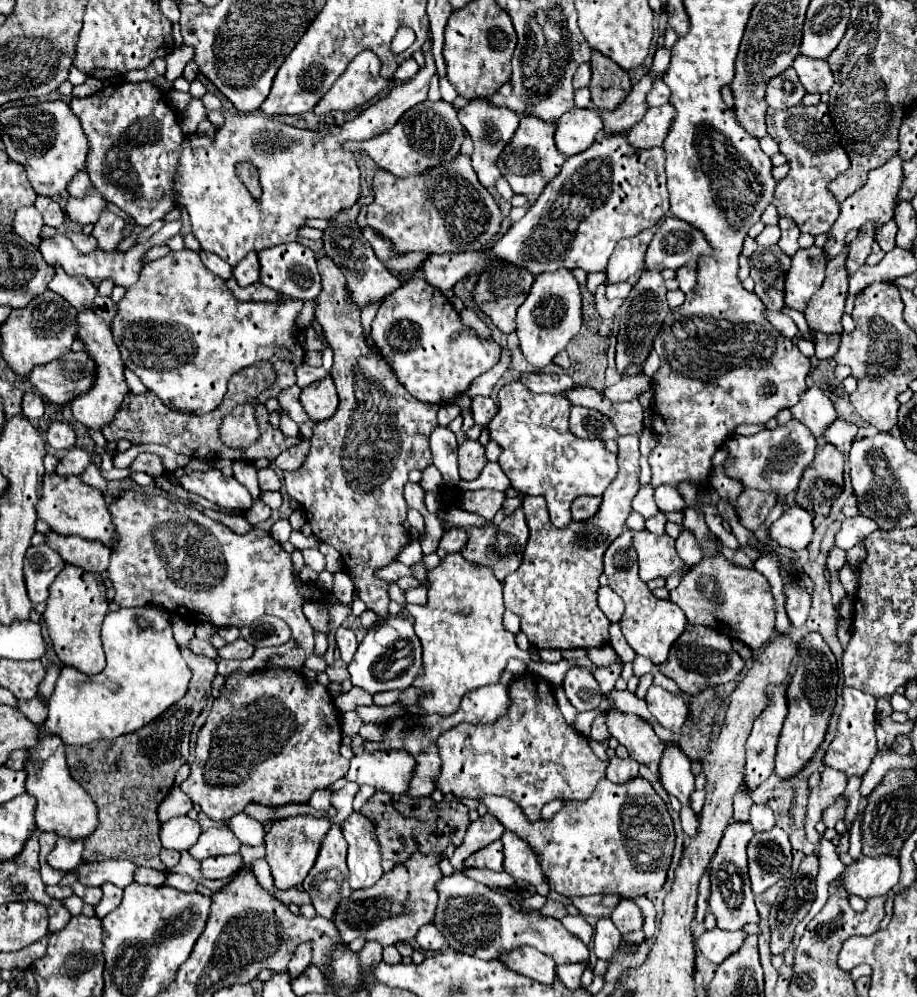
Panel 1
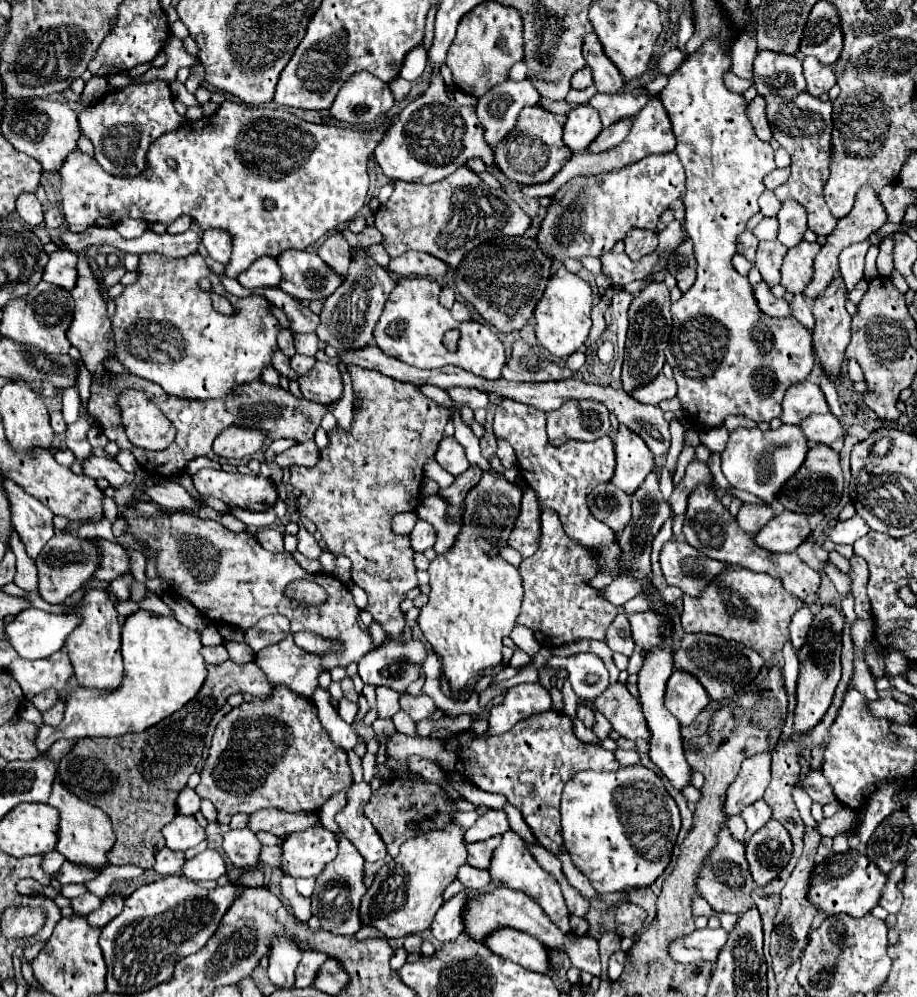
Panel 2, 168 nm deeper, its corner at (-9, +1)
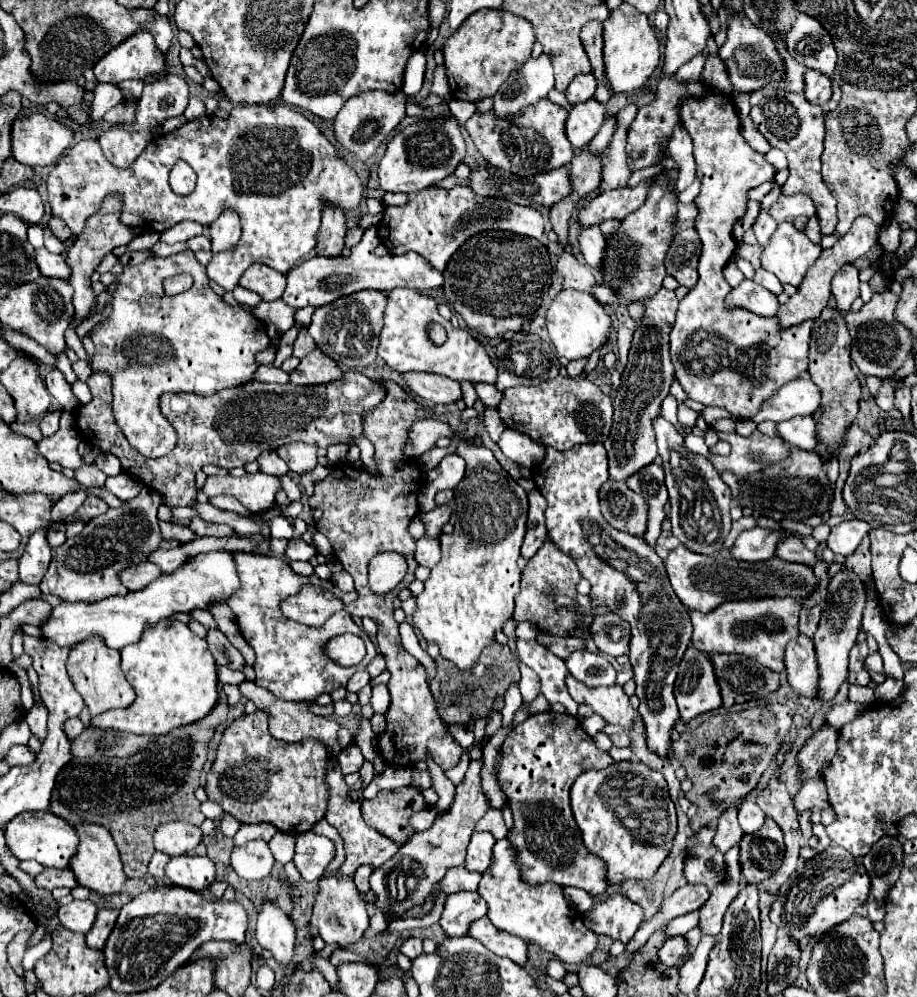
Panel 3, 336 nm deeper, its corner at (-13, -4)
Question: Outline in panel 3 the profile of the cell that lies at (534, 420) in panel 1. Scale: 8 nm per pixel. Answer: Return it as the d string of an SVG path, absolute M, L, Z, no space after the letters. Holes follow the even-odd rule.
M580 444L568 452L546 448L544 460L534 468L534 482L546 498L548 538L570 554L580 574L592 584L590 596L596 606L608 606L632 626L630 662L634 668L640 716L646 726L648 748L668 760L674 724L680 720L674 700L678 664L692 640L688 608L674 594L660 556L642 540L612 528L598 504L598 490L610 478L608 456L602 444Z

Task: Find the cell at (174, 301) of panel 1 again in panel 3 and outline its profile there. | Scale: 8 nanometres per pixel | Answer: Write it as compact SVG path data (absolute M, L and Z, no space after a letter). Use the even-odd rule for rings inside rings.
M178 252L168 258L150 256L146 262L136 266L126 266L118 278L118 286L112 298L112 314L102 322L94 332L92 340L96 352L92 356L92 370L108 372L112 376L112 394L114 394L114 418L122 428L128 442L146 458L160 458L176 446L176 430L170 426L166 416L160 412L160 396L168 390L172 382L194 382L194 394L212 396L220 390L240 386L252 380L258 362L254 356L270 348L270 338L266 334L264 322L250 316L240 306L230 306L218 296L208 282L206 268L196 260L194 252ZM190 274L194 284L190 290L178 296L166 296L162 282L166 276Z

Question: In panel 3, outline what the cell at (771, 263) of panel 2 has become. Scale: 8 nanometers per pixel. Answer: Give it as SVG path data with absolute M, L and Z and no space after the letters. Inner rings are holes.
M762 210L760 216L758 216L758 220L756 220L756 224L752 226L752 230L754 230L754 234L756 234L760 246L768 246L772 234L776 232L776 226L778 226L778 224L772 220L772 216Z

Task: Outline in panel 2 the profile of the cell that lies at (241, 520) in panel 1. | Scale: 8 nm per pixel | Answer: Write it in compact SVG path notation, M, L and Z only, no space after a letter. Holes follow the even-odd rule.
M206 509L206 517L212 517L212 519L216 519L222 527L226 527L228 531L232 531L232 533L242 533L242 531L246 531L246 525L240 521L240 519L236 519L234 515L230 515L230 513L214 513L214 511L208 511Z

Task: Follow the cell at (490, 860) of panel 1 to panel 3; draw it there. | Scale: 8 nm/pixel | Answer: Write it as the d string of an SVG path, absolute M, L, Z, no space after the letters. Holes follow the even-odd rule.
M474 832L472 840L468 844L468 856L466 856L466 868L474 872L484 872L490 866L492 860L492 846L496 838L488 832Z

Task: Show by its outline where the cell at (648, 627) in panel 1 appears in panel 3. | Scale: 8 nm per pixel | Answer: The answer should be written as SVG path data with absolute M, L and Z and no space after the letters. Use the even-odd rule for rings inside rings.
M650 464L644 468L644 472L636 472L632 480L626 480L628 488L640 494L648 504L648 528L644 534L644 540L650 546L656 546L656 540L662 532L662 522L666 520L664 506L668 502L668 492L664 484L664 470L656 464Z

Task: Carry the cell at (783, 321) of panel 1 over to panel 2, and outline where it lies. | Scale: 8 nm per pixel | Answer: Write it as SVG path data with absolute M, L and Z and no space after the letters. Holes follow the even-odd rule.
M764 281L752 285L752 293L754 293L754 299L756 299L758 307L766 315L770 315L770 317L788 317L790 315L788 303L784 299L778 299Z

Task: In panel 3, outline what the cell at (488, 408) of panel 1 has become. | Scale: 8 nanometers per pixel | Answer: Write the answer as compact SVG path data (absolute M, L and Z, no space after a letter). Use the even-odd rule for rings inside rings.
M406 372L404 380L412 394L418 398L432 402L432 404L454 404L462 400L462 388L460 382L436 374L426 374L426 372Z

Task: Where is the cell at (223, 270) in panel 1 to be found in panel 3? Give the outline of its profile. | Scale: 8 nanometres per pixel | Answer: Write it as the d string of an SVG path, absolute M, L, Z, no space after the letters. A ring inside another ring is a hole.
M228 210L218 220L210 224L210 240L212 240L212 254L232 250L240 240L240 218L236 212Z

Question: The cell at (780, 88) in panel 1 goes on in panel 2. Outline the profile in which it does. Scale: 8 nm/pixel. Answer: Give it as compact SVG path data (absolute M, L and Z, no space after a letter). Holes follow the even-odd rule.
M758 51L754 65L754 87L760 95L776 93L794 99L804 91L806 81L802 75L802 61L796 55L776 55L776 51Z

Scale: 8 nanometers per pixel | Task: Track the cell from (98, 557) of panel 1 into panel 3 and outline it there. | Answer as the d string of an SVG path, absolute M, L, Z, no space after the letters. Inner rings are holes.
M142 562L142 564L138 564L138 566L128 566L128 568L124 568L122 572L120 572L120 582L128 588L128 590L132 590L132 592L136 592L136 590L140 590L140 588L146 588L152 580L156 580L160 576L160 568L156 566L156 564L152 564L152 562Z

